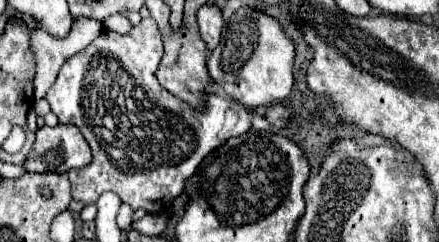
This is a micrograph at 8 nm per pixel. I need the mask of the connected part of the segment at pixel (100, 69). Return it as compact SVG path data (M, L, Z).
M144 18L128 34L104 28L88 48L64 62L54 86L46 94L46 100L60 124L74 124L92 150L92 162L86 168L72 168L68 172L74 200L82 204L96 204L102 192L112 190L134 210L144 208L150 214L162 214L170 208L172 200L184 192L184 182L196 172L202 158L222 146L228 138L240 136L252 128L254 112L228 96L212 94L212 102L208 102L206 112L198 112L190 104L166 92L156 78L162 55L160 32L152 18Z

